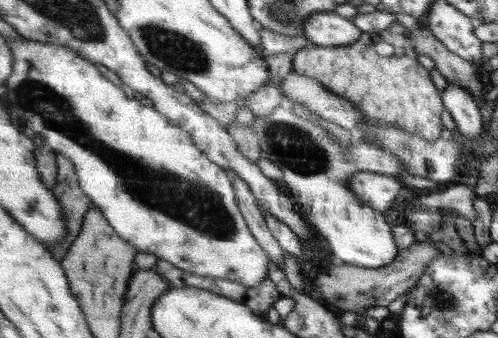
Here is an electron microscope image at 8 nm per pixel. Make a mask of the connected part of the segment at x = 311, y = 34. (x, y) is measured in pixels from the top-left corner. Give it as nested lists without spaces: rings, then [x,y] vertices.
[[[315,12],[303,22],[303,36],[320,46],[344,46],[360,38],[362,30],[334,12]]]

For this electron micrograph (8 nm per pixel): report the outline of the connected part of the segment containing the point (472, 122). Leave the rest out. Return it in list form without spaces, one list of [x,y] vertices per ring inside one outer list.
[[[448,82],[443,99],[456,123],[455,133],[466,143],[476,140],[482,132],[482,114],[474,97],[459,84]]]

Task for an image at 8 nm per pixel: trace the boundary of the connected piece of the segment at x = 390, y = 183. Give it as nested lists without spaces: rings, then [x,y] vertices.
[[[372,172],[354,174],[350,185],[352,185],[352,191],[360,196],[369,208],[382,213],[390,209],[390,202],[394,202],[400,190],[398,179],[394,180],[390,176]]]

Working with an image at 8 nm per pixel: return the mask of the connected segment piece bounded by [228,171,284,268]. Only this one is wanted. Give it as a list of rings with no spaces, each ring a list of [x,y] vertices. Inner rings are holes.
[[[228,171],[228,174],[230,174],[232,182],[235,184],[237,195],[239,196],[240,212],[243,214],[248,228],[251,229],[255,239],[259,241],[264,252],[271,259],[271,263],[281,268],[284,262],[284,251],[272,236],[266,222],[264,222],[264,213],[260,210],[255,196],[248,189],[248,185],[244,183],[244,180],[240,179],[240,175],[236,171]]]

